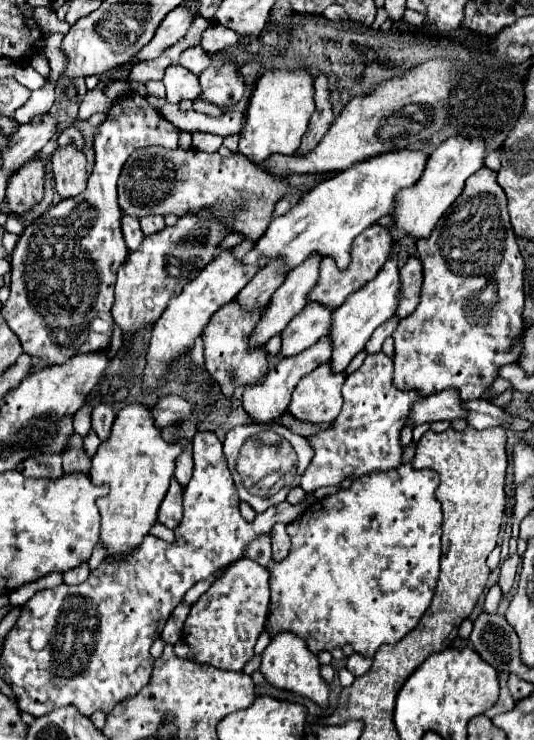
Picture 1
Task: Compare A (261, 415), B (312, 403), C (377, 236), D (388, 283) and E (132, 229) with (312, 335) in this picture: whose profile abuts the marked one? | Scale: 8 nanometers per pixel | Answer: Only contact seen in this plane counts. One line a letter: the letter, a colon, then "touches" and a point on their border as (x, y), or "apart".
A: touches (306, 348)
B: apart
C: touches (321, 304)
D: touches (330, 323)
E: apart

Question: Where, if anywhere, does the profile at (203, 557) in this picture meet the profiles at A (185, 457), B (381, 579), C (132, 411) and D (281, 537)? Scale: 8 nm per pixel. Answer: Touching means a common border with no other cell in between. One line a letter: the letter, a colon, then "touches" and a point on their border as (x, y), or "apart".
A: touches (193, 464)
B: touches (299, 515)
C: touches (131, 553)
D: touches (277, 523)

